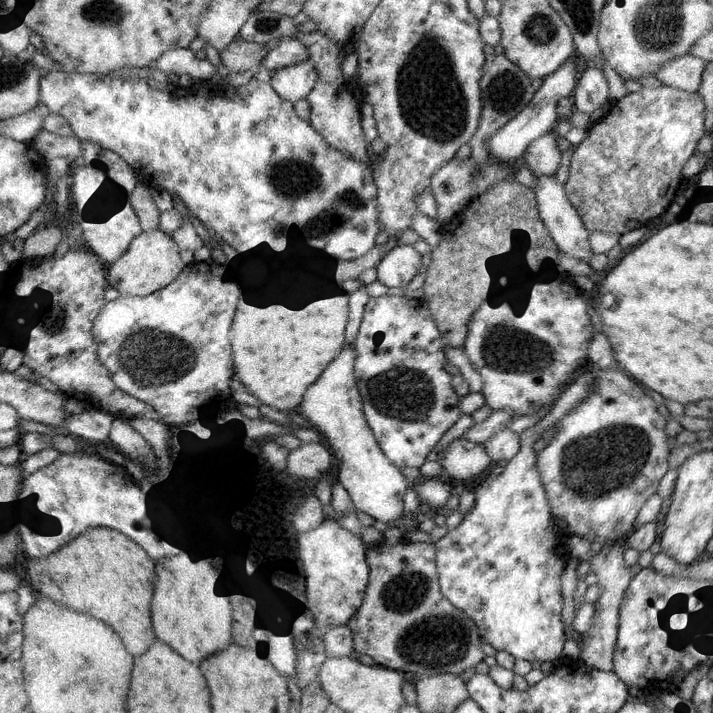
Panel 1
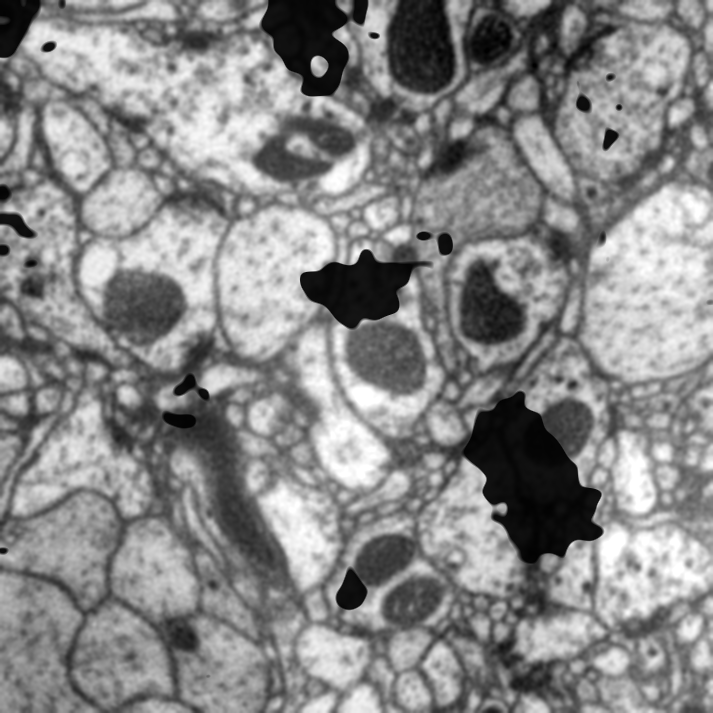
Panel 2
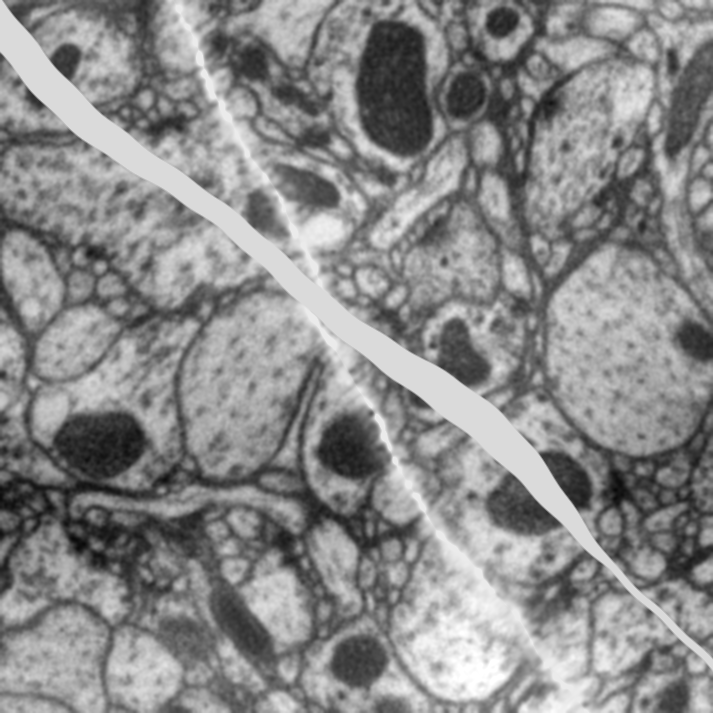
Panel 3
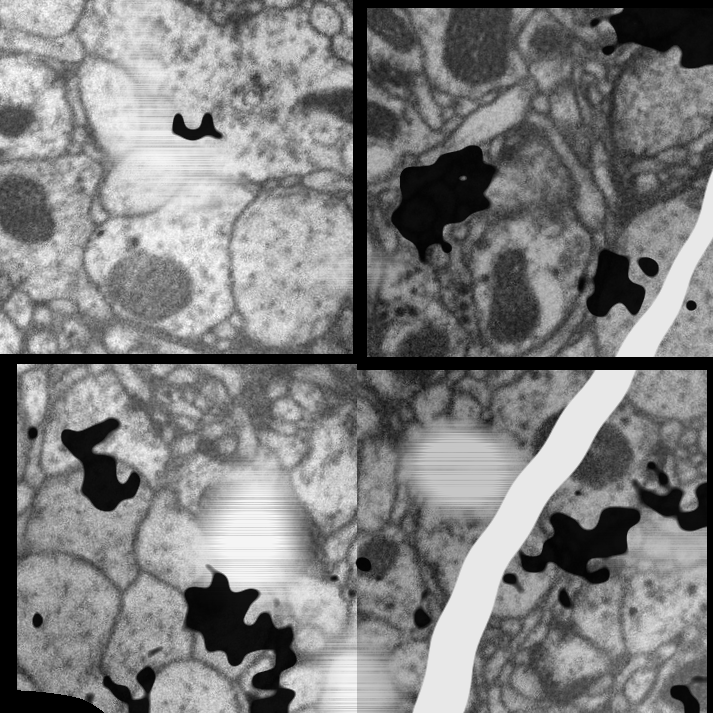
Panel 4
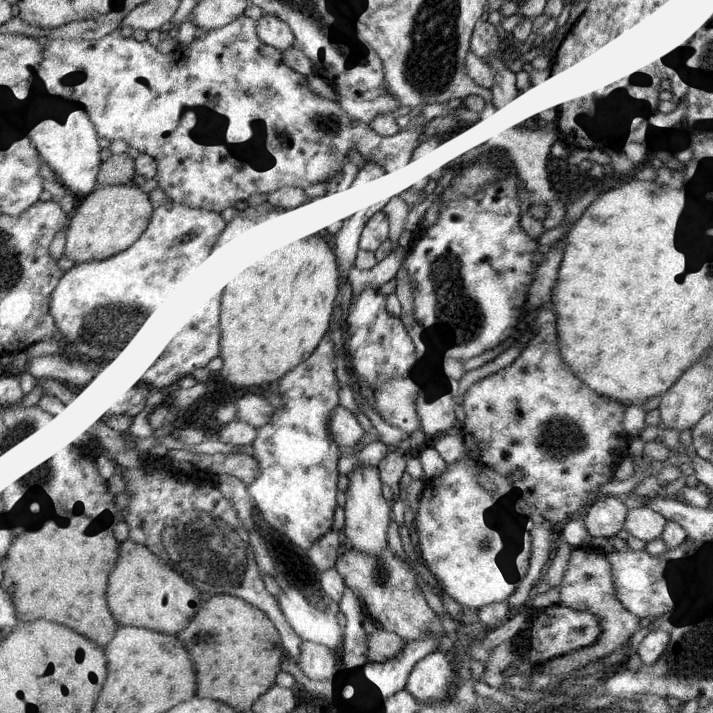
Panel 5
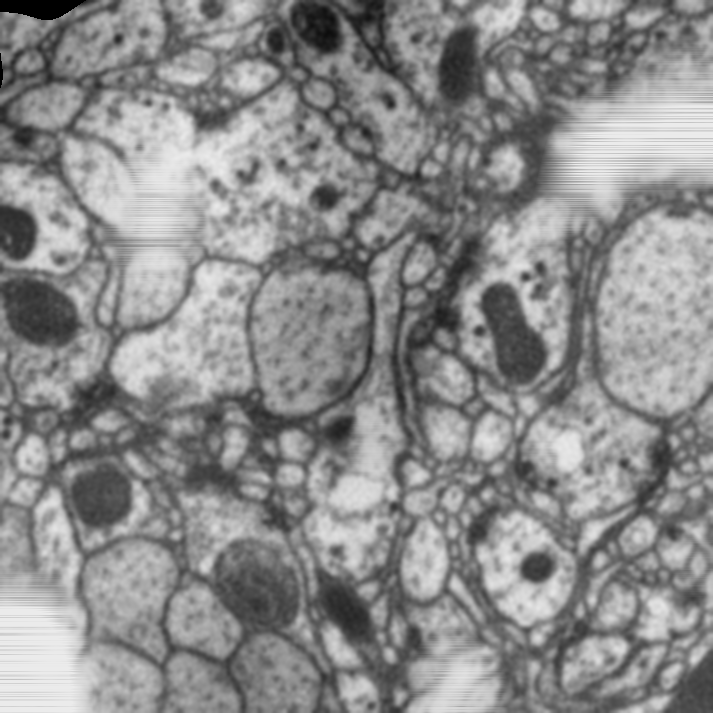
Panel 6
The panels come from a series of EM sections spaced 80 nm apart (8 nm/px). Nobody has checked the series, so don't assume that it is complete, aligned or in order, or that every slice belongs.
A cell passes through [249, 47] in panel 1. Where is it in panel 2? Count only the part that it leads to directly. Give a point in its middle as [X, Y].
[222, 10]

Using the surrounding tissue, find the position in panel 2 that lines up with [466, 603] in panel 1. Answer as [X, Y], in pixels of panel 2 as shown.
[447, 559]

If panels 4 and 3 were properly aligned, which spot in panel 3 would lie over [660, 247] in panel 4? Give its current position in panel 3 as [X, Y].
[581, 308]

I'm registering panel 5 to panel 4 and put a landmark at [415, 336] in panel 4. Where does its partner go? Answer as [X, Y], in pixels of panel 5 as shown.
[371, 347]

